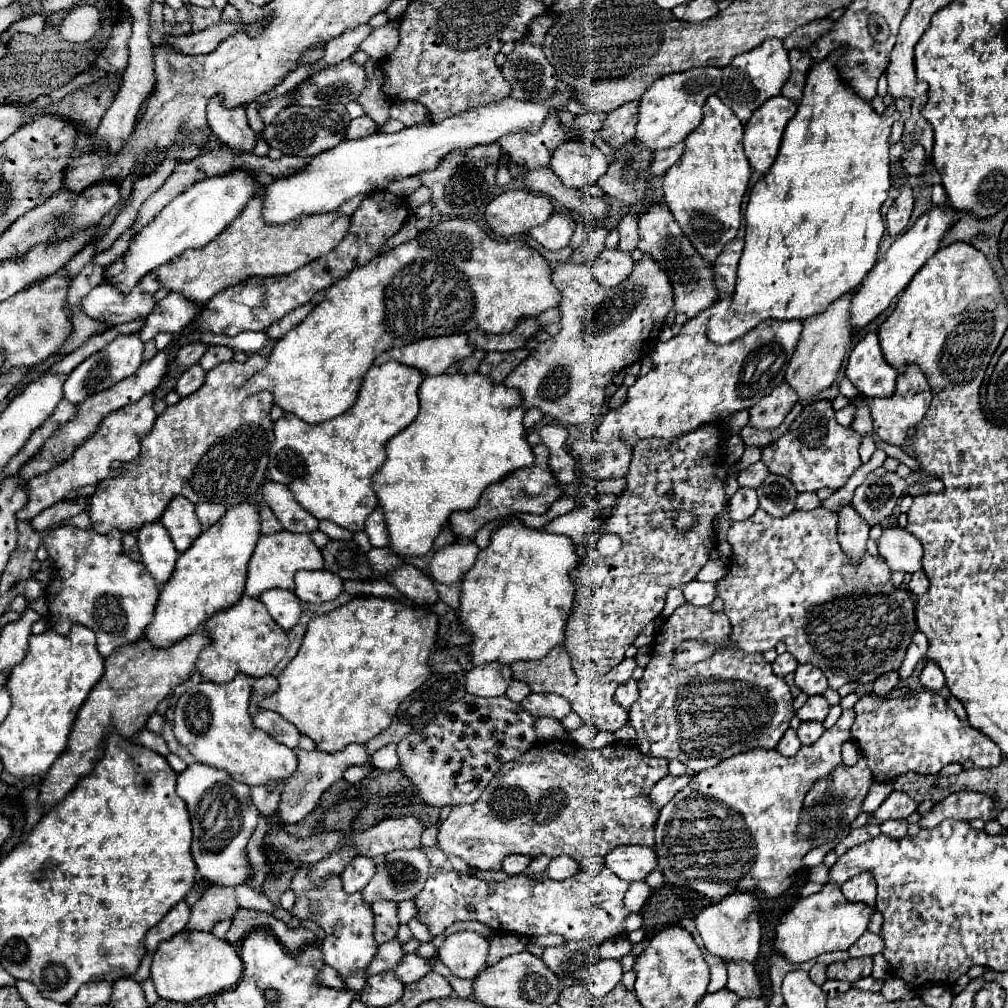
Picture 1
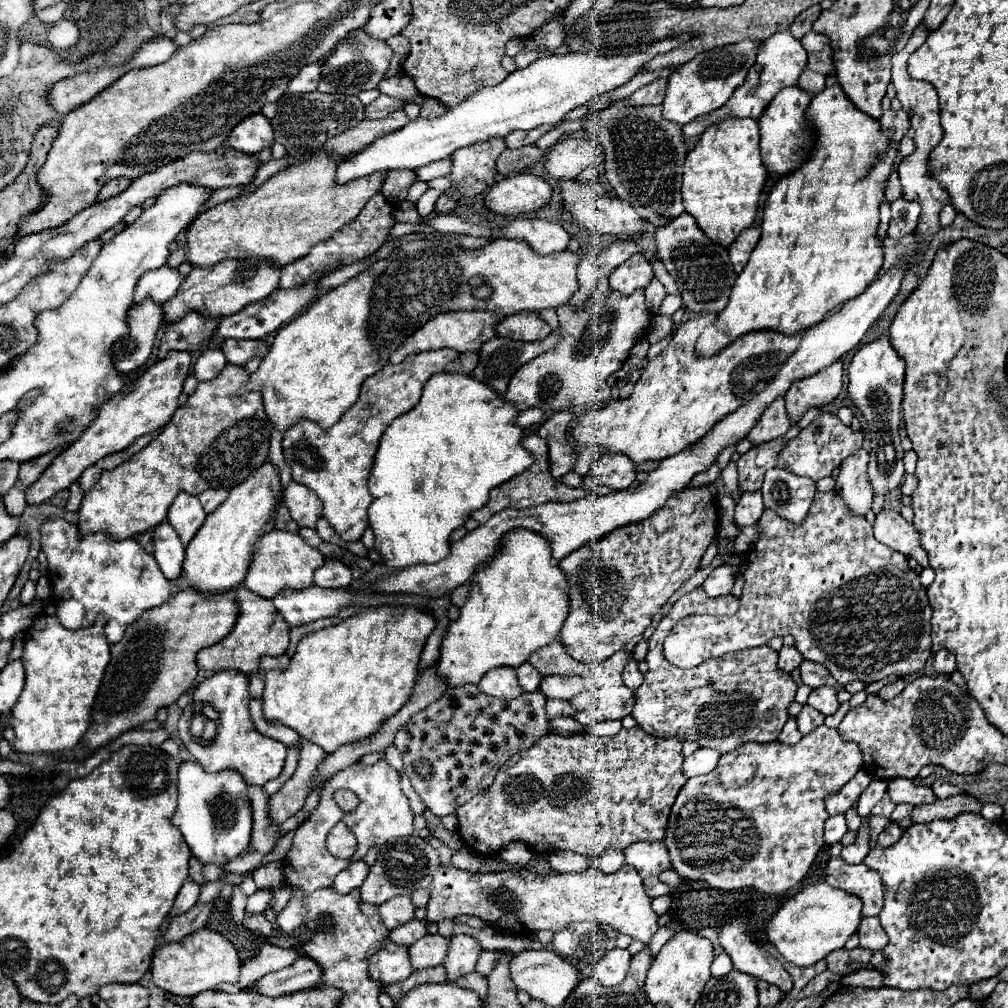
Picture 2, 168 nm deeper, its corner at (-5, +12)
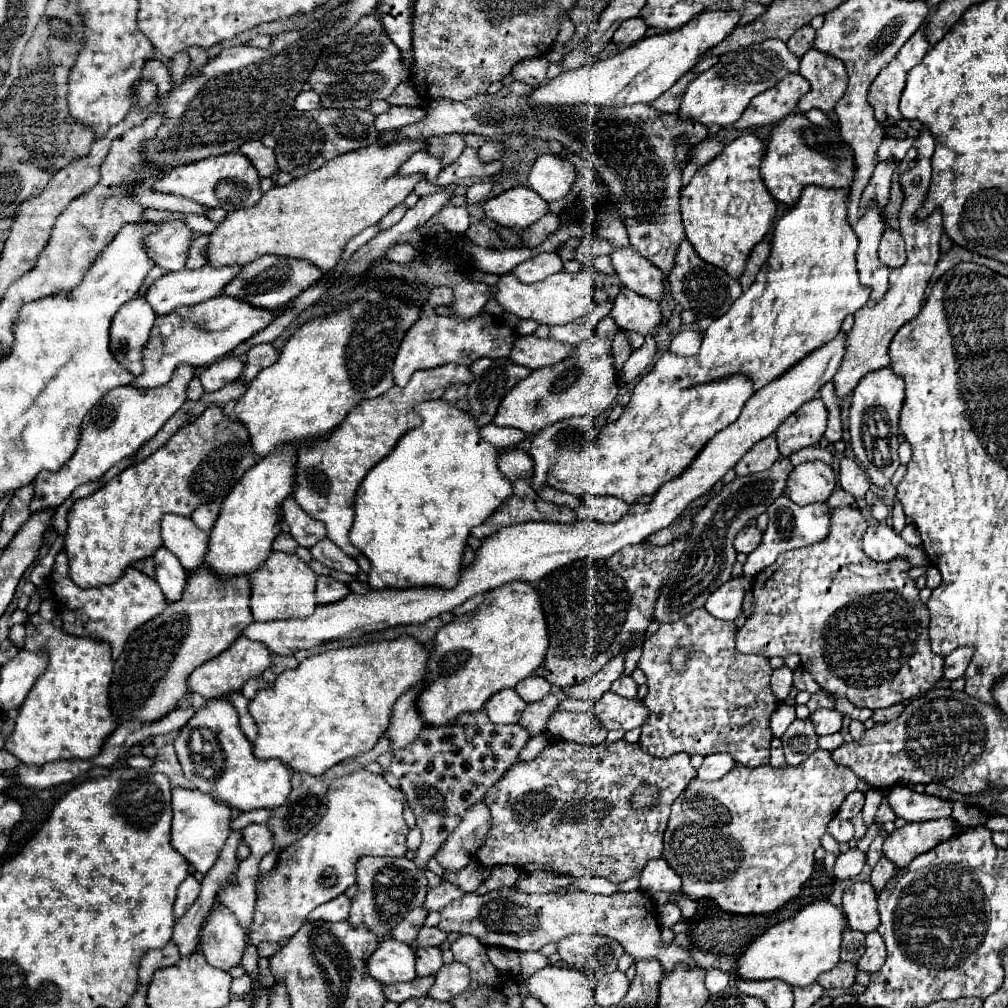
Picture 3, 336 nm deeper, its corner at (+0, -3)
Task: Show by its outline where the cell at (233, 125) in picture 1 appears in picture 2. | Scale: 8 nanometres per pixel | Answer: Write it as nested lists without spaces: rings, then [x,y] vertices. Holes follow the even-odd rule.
[[[254,114],[248,120],[242,120],[228,136],[228,146],[246,154],[258,154],[262,148],[272,146],[272,142],[272,128],[264,114]]]

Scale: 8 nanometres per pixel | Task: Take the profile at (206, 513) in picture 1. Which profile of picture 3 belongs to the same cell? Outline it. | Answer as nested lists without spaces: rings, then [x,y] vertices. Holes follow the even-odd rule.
[[[205,503],[205,505],[197,507],[197,509],[193,511],[193,515],[191,515],[191,519],[195,521],[195,525],[197,525],[199,529],[203,529],[205,533],[211,531],[211,527],[213,527],[215,521],[217,521],[217,517],[219,517],[219,503]]]

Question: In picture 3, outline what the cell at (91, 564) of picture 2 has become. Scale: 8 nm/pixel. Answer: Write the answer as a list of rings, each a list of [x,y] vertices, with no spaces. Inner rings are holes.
[[[61,549],[55,555],[55,565],[47,577],[47,587],[57,605],[57,613],[63,621],[61,629],[75,637],[107,641],[111,645],[113,659],[117,659],[117,655],[123,651],[125,639],[133,629],[145,625],[149,619],[157,617],[167,607],[167,599],[161,593],[157,581],[137,571],[135,567],[127,567],[115,583],[99,585],[93,589],[77,587],[69,577],[69,559],[65,555],[65,549]]]

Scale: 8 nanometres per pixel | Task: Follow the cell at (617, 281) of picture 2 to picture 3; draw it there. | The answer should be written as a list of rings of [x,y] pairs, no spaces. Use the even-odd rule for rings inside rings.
[[[621,287],[617,297],[613,299],[611,317],[621,329],[647,335],[653,333],[655,327],[659,325],[661,309],[657,301],[645,295],[637,295],[629,287]]]

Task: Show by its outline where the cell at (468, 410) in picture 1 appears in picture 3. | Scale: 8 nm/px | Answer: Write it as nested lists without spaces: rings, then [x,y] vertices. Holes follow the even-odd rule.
[[[443,399],[417,403],[415,413],[421,417],[421,425],[401,435],[393,451],[367,473],[355,495],[357,515],[349,539],[371,561],[369,585],[373,589],[419,585],[455,587],[469,531],[481,525],[513,493],[511,481],[497,467],[497,447],[481,439],[473,415]]]

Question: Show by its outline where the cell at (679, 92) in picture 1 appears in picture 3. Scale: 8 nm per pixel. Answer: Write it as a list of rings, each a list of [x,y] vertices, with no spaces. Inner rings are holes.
[[[767,39],[763,43],[725,53],[721,55],[717,65],[699,73],[687,85],[677,115],[681,121],[697,121],[707,127],[733,125],[755,95],[773,87],[781,77],[785,77],[787,73],[795,73],[797,69],[799,69],[799,57],[795,57],[787,49],[787,45],[777,39]]]

